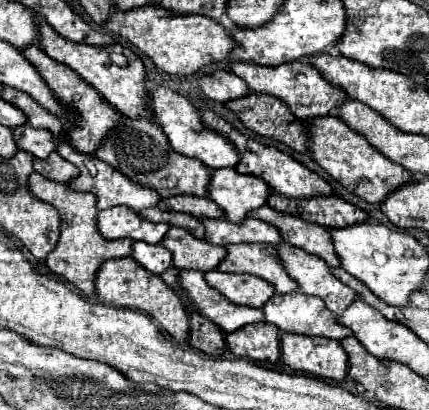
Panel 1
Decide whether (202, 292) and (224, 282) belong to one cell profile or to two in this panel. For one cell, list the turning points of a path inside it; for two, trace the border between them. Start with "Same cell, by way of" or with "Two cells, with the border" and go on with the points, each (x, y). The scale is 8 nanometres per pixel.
Two cells, with the border (205, 274), (208, 285), (215, 287), (232, 303), (262, 308)

